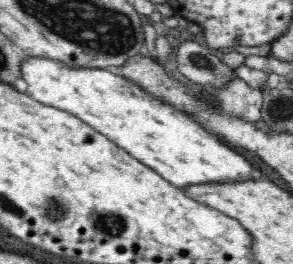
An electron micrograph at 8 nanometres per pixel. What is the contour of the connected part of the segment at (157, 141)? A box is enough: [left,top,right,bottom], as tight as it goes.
[22,58,257,188]

